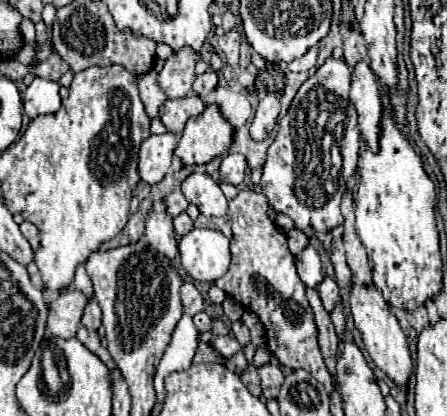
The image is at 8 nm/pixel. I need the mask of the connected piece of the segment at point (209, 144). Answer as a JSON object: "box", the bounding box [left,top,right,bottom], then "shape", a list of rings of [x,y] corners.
{"box":[174,105,234,165],"shape":[[[208,105],[198,117],[192,117],[174,149],[182,165],[210,163],[214,157],[226,153],[232,145],[234,129],[222,117],[216,105]]]}

